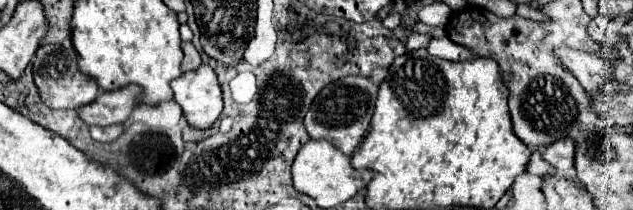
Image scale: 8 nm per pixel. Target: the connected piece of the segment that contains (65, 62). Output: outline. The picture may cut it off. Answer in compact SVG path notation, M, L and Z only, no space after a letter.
M45 44L39 46L33 60L35 84L39 88L41 100L49 108L81 108L89 102L95 102L101 88L93 78L87 78L81 70L77 70L77 52L71 44Z

